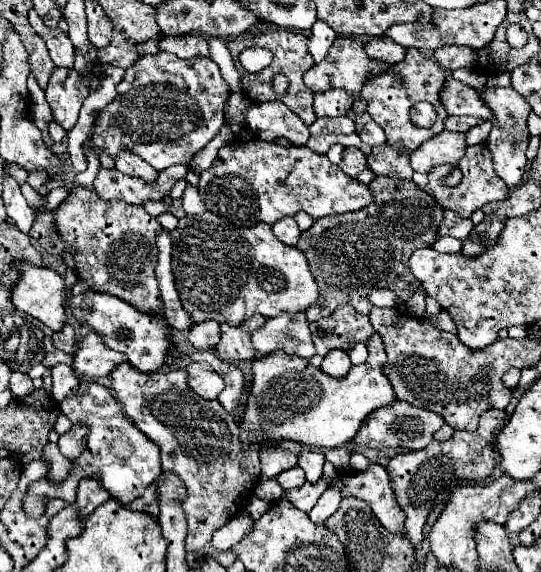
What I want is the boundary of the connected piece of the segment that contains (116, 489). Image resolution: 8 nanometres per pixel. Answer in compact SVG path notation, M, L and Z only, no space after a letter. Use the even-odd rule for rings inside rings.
M81 380L79 390L75 396L65 398L59 404L61 412L73 422L73 424L85 424L89 426L89 436L87 436L87 450L75 460L75 470L73 474L61 482L61 484L51 484L47 480L37 480L29 486L27 494L27 512L31 516L39 516L43 512L43 500L45 498L61 498L69 504L77 498L77 484L85 476L97 476L103 484L103 488L119 498L121 504L129 504L131 500L139 498L143 490L155 482L161 476L161 450L137 428L133 428L133 422L123 414L119 408L117 400L113 394L99 382L95 380Z

